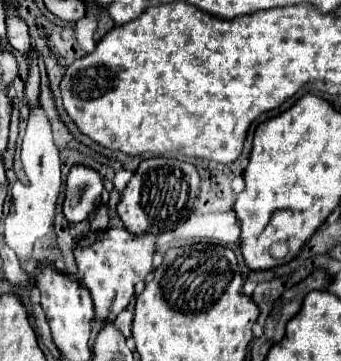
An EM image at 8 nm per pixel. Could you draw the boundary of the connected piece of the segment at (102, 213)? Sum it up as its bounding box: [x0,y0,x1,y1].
[91,204,111,230]

